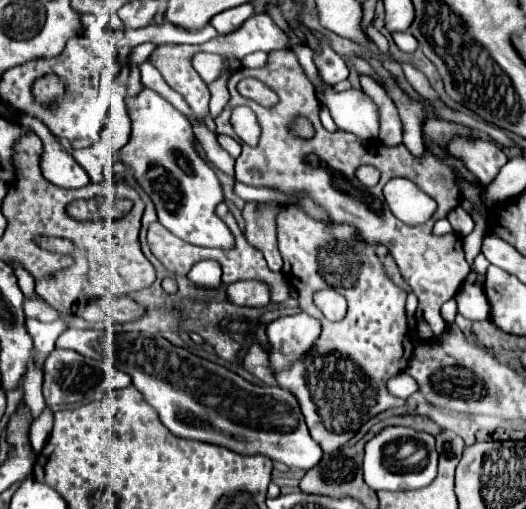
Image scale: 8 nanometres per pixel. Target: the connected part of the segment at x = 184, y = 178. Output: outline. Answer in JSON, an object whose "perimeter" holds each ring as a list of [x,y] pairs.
{"perimeter":[[[146,87],[135,97],[126,97],[125,103],[131,119],[131,135],[117,157],[133,171],[141,189],[155,203],[159,223],[191,245],[231,249],[235,245],[233,233],[215,215],[215,205],[223,201],[221,183],[195,149],[191,121],[157,92]]]}

